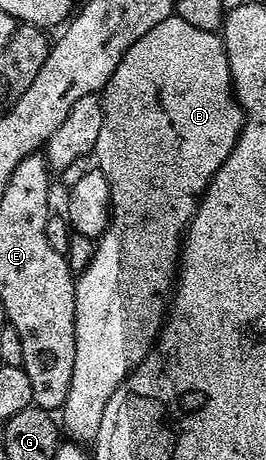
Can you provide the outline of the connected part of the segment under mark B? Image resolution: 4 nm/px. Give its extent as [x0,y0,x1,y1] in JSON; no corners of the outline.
[62,17,244,444]

